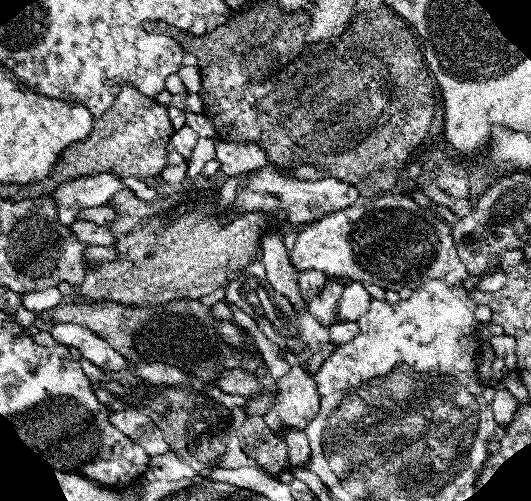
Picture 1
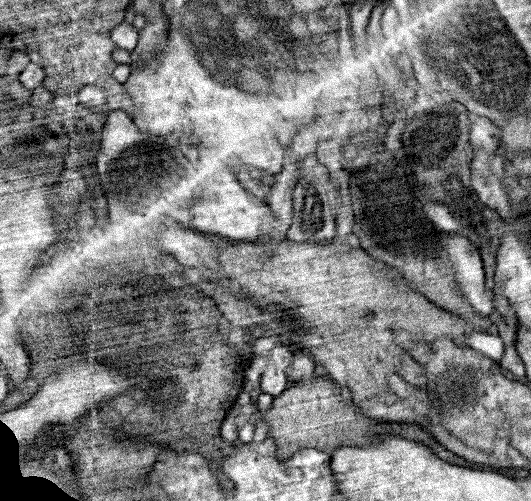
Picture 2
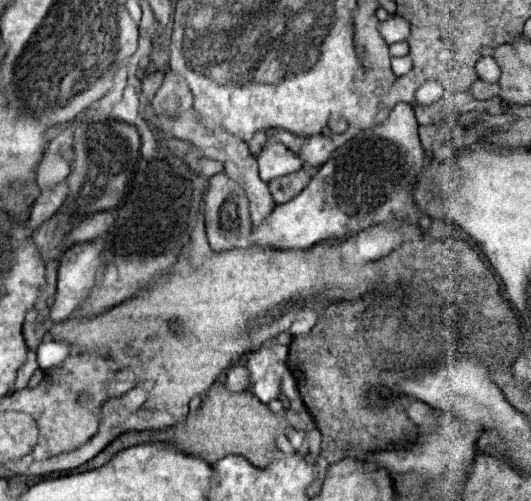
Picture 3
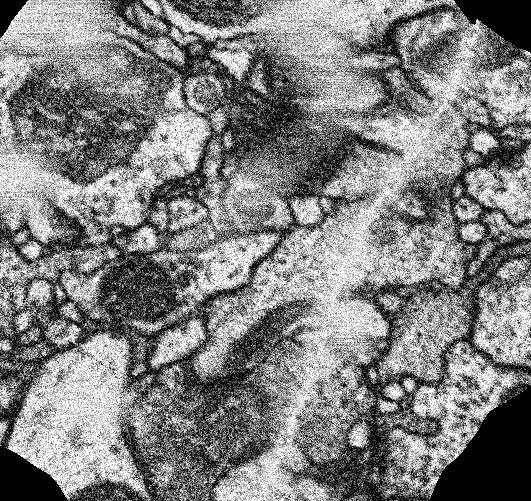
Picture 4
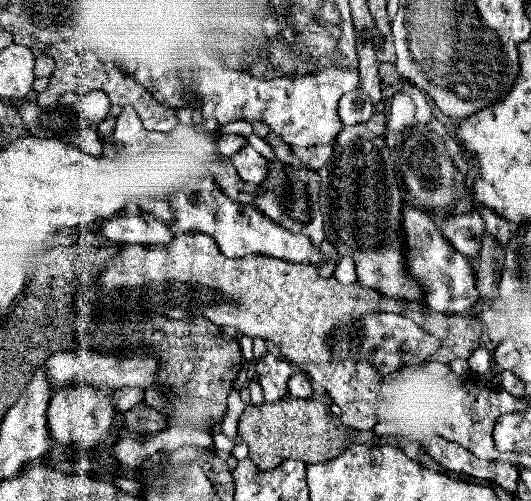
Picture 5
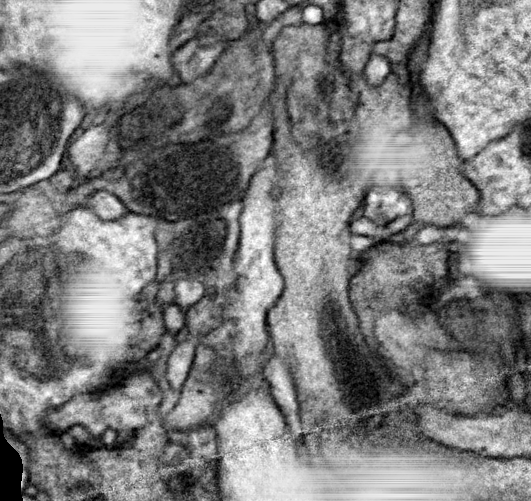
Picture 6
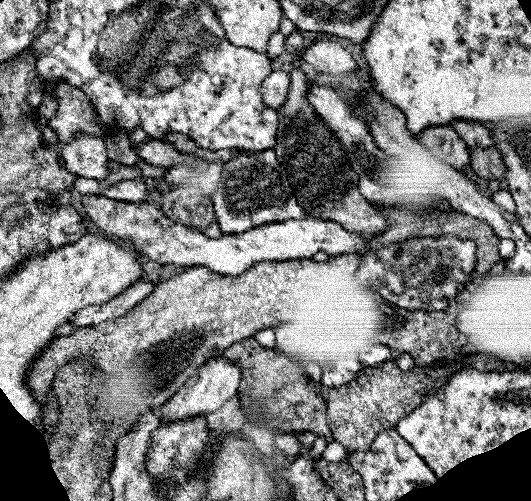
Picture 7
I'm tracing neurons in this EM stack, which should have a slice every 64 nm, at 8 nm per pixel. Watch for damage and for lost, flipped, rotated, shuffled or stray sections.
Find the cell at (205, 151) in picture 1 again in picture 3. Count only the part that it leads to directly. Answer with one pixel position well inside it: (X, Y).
(289, 390)

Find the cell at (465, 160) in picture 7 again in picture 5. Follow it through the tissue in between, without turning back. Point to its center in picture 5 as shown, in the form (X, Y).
(467, 233)

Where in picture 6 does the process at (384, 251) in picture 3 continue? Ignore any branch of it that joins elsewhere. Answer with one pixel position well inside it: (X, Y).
(282, 389)

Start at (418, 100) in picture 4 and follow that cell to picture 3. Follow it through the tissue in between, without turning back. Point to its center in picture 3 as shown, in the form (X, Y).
(103, 151)

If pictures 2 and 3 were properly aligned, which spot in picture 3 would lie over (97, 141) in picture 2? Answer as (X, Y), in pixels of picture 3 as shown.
(422, 134)

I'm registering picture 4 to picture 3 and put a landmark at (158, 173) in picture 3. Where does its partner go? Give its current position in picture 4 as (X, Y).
(268, 126)

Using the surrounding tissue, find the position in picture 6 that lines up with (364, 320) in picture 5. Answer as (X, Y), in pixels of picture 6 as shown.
(305, 137)

